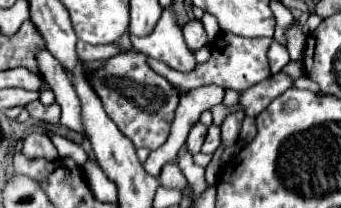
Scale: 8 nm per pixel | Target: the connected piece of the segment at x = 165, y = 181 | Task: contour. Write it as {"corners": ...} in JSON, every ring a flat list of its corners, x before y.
{"corners":[[169,162,169,166,165,166,165,170,161,170,159,182,161,182,161,186,173,188,173,190,179,190,179,192,183,192,185,186,187,186,185,176,183,176,183,172,179,170,179,166,175,162]]}

